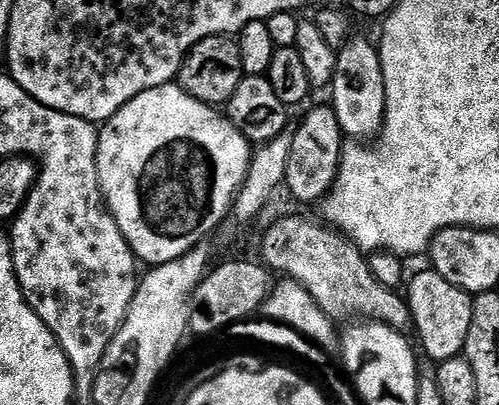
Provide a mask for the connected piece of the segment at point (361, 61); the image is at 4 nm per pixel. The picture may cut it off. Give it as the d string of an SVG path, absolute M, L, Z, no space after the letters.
M352 39L350 42L344 43L342 45L341 51L343 51L338 55L337 58L337 68L340 73L344 72L344 76L342 74L336 75L333 80L333 89L335 88L335 101L333 101L333 107L336 112L339 113L342 122L348 129L356 128L359 132L375 132L378 133L380 129L384 127L385 117L388 115L389 107L387 108L387 76L383 73L383 60L379 57L379 52L374 48L373 45L370 44L367 40L355 40Z

